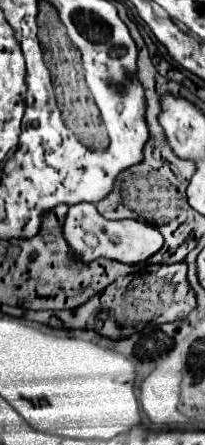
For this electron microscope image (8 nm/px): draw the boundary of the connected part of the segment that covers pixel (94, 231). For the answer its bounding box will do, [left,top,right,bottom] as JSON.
[62,203,164,265]

